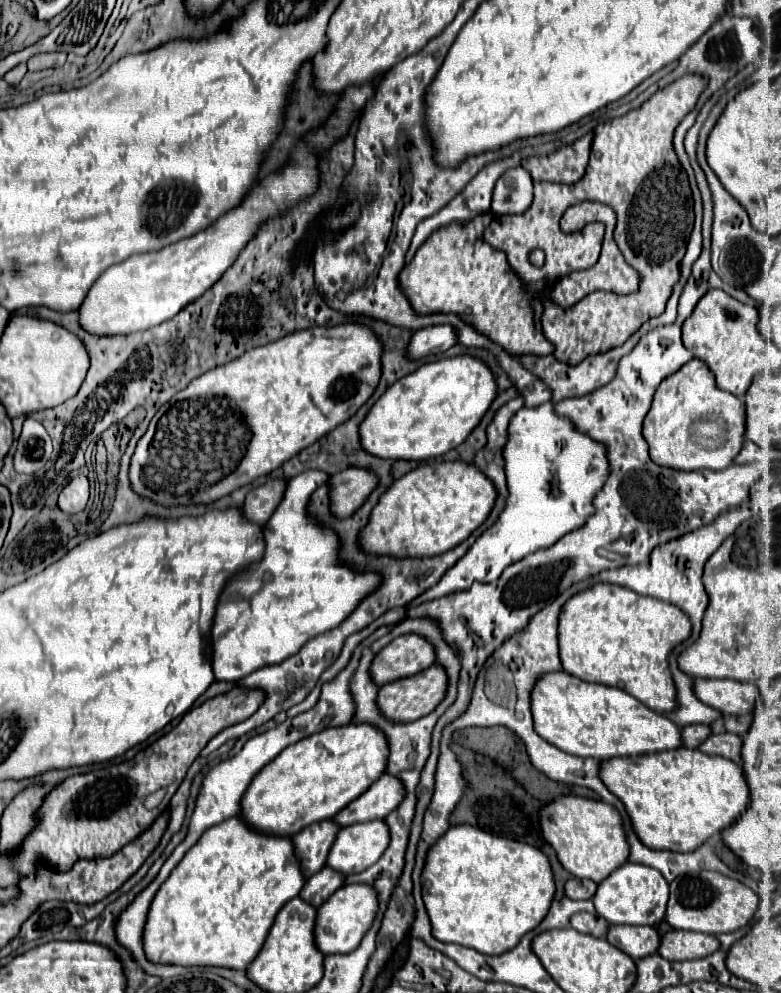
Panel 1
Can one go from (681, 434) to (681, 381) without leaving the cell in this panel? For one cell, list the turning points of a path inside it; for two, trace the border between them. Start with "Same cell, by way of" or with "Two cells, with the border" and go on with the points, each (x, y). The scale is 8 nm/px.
Same cell, by way of (688, 411)

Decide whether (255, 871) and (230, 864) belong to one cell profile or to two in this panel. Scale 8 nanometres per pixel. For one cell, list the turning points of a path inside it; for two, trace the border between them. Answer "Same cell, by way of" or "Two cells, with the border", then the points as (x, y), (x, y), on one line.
Same cell, by way of (252, 872), (244, 864)

